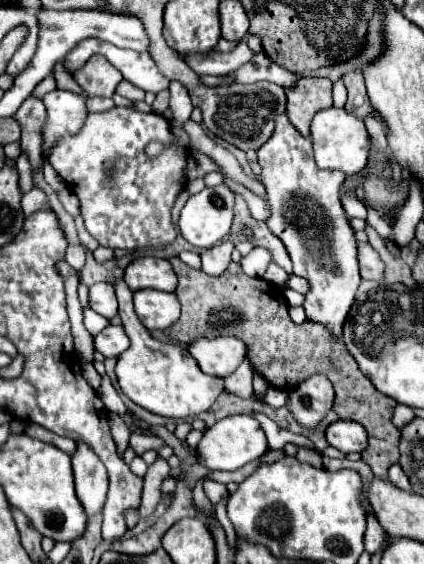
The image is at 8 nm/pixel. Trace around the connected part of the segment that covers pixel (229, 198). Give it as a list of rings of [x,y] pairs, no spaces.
[[[220,184],[214,188],[206,186],[202,192],[192,194],[184,204],[178,218],[178,232],[196,248],[212,248],[216,242],[220,242],[228,234],[234,218],[232,208],[234,208],[234,192],[226,184]]]

